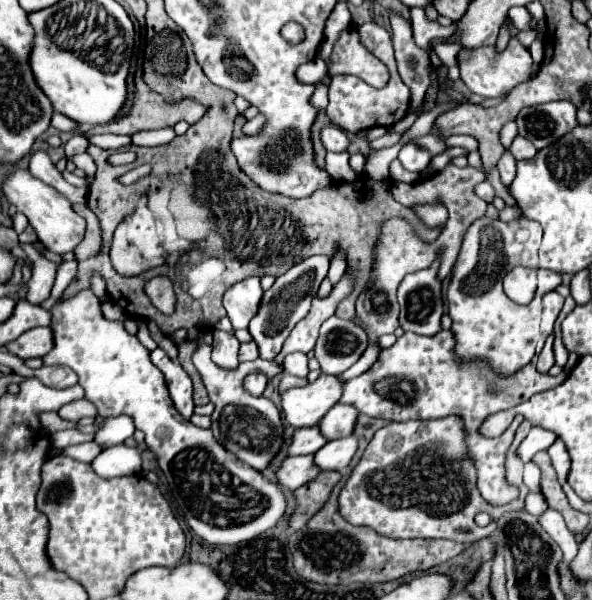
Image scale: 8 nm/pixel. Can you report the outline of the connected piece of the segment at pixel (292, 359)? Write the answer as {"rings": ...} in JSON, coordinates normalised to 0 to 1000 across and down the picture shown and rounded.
{"rings":[[[486,590],[480,597],[480,613],[486,623],[517,627],[520,623],[520,597],[514,590]]]}

